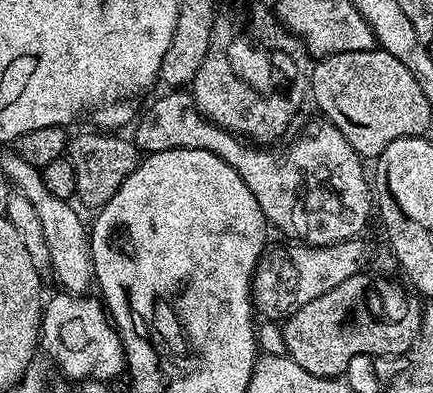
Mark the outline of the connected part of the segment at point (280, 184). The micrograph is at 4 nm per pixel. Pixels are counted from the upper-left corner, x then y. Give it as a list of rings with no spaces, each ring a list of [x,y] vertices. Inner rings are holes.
[[[169,90],[166,96],[161,96],[149,109],[146,107],[136,121],[131,139],[142,153],[162,152],[176,148],[198,148],[211,150],[223,162],[227,162],[247,182],[251,194],[255,194],[255,202],[263,210],[266,221],[286,236],[289,242],[300,242],[305,245],[331,247],[335,243],[360,237],[369,224],[369,215],[375,212],[375,196],[371,191],[371,180],[365,177],[363,157],[352,148],[343,138],[341,131],[328,120],[316,118],[301,132],[301,137],[290,148],[281,146],[254,146],[242,137],[223,130],[217,124],[211,123],[205,115],[197,109],[192,95],[185,90]]]

